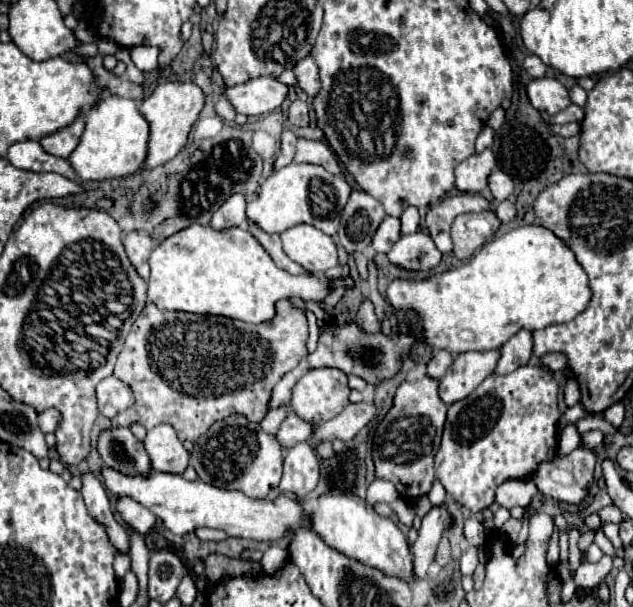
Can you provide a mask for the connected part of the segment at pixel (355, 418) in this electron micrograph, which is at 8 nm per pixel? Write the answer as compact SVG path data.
M350 403L348 407L344 407L340 415L314 427L310 445L316 449L316 445L322 441L334 441L334 439L350 441L374 417L374 413L376 409L372 403L356 403L356 405Z

